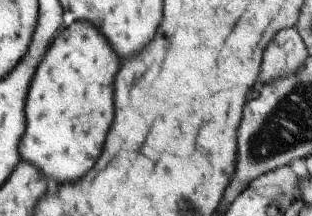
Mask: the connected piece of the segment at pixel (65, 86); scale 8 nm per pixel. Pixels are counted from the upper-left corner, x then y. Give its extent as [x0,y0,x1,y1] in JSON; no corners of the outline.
[21,21,119,183]

